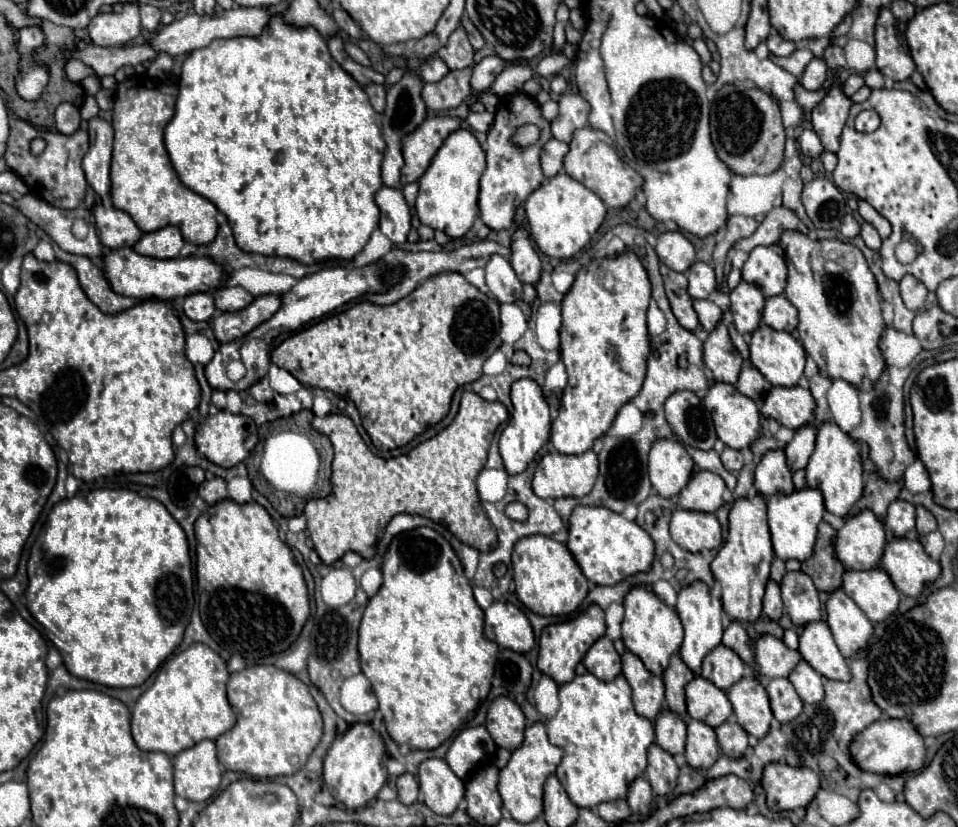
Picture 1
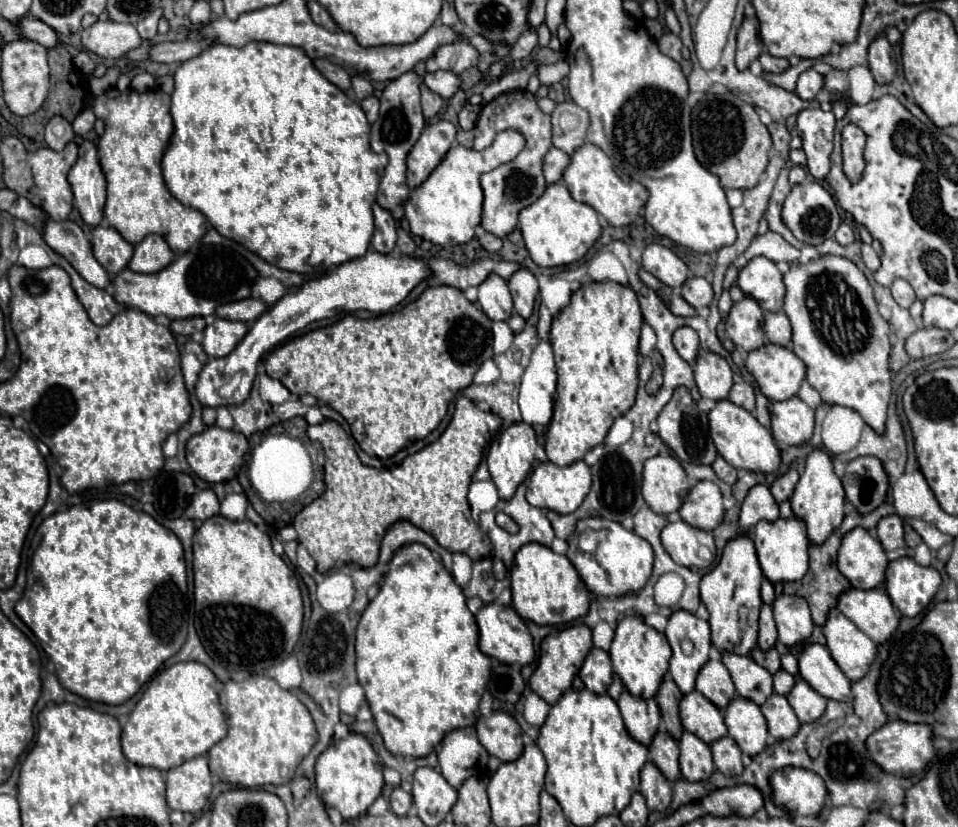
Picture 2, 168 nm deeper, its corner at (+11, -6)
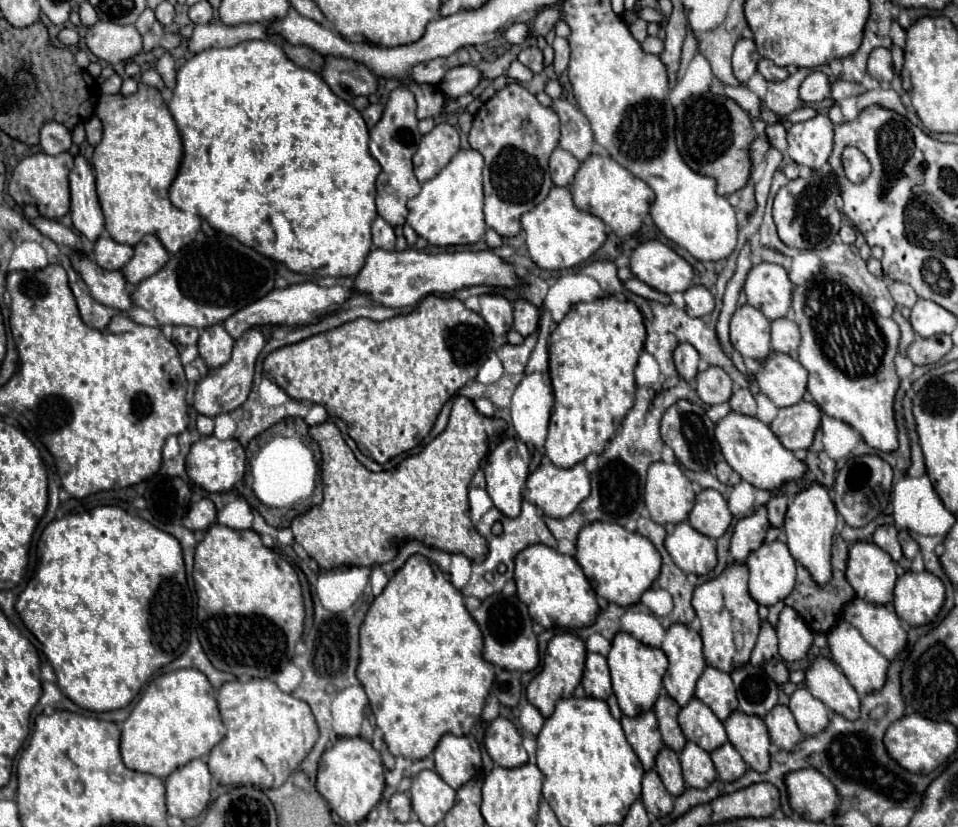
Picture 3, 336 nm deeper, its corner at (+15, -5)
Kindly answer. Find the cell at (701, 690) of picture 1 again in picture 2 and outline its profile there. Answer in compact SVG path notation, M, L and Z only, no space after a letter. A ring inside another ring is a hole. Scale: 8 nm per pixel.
M691 691L689 695L685 695L679 703L679 711L683 729L697 735L707 745L727 735L721 711L699 691Z

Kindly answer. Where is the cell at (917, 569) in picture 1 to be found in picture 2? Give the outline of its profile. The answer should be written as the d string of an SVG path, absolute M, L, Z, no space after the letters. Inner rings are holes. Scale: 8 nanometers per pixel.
M901 557L887 567L885 591L905 617L915 617L927 609L939 585L941 575L933 567L921 567L909 557Z

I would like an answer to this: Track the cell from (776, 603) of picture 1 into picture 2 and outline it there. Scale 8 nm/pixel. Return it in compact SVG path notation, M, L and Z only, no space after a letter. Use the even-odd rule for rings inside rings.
M769 605L761 607L761 619L759 619L759 649L767 651L775 645L777 641L777 627L775 627L775 619L773 619L773 611Z

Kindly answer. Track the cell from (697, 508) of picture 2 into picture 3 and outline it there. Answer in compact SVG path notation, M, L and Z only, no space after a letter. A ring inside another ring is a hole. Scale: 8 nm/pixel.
M705 488L695 496L693 510L689 512L689 524L709 538L719 538L731 524L731 512L727 502L717 490Z

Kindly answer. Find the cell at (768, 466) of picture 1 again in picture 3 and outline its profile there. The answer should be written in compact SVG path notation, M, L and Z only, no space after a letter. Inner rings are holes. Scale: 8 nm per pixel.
M761 506L753 514L741 518L733 528L731 538L731 554L737 564L743 564L749 556L749 550L755 550L765 540L767 530L771 528L767 518L767 508Z

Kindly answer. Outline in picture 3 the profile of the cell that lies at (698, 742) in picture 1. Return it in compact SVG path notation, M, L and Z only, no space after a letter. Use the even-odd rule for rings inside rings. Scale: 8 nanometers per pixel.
M695 742L685 744L685 748L679 752L679 760L687 786L707 788L717 776L709 752L699 748Z

